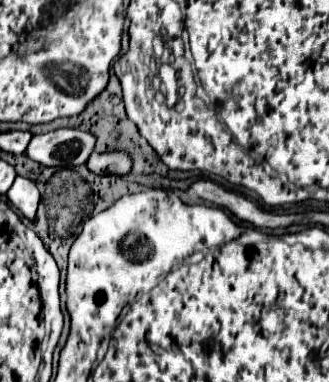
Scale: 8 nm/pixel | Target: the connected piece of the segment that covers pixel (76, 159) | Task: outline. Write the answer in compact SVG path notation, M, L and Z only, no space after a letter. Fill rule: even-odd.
M57 129L35 135L27 147L27 155L47 167L85 165L95 149L95 135L79 129Z

